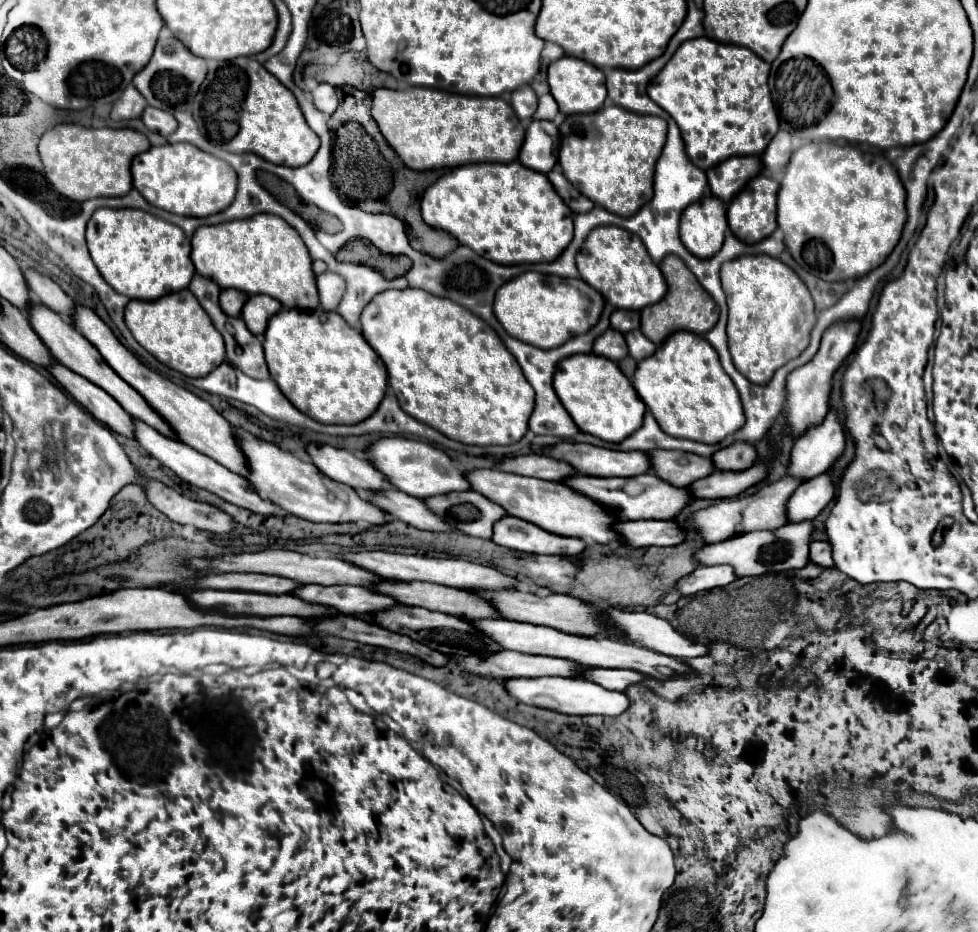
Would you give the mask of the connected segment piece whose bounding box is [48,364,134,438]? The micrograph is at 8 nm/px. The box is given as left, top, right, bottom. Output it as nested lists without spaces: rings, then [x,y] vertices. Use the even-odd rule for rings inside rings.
[[[56,364],[54,368],[48,368],[48,372],[96,420],[100,420],[110,430],[114,430],[114,432],[118,432],[126,438],[134,438],[134,428],[132,428],[130,414],[116,400],[112,400],[112,396],[108,396],[108,392],[104,392],[102,388],[84,380],[80,374],[64,368],[62,364]]]

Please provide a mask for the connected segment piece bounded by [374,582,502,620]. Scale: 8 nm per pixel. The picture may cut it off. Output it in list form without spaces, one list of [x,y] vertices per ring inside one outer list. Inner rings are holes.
[[[384,582],[374,586],[378,592],[388,594],[392,598],[396,598],[398,602],[406,604],[406,606],[422,606],[422,608],[430,608],[436,612],[444,612],[444,614],[452,614],[452,616],[460,616],[460,618],[468,618],[468,620],[484,620],[484,618],[502,618],[496,608],[484,600],[482,596],[470,592],[470,590],[460,590],[460,588],[450,588],[450,586],[440,586],[440,584],[428,584],[428,582]],[[478,614],[478,616],[474,616]]]

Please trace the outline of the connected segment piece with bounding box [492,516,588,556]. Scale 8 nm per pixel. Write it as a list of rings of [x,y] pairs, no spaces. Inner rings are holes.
[[[506,516],[494,524],[492,540],[500,546],[520,552],[530,552],[530,554],[574,556],[588,546],[582,538],[556,536],[552,532],[544,532],[532,522],[518,520],[514,516]]]

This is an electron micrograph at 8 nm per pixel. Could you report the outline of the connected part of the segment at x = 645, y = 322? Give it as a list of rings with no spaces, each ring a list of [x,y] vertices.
[[[674,254],[666,256],[658,266],[660,266],[664,278],[666,278],[668,292],[666,292],[664,300],[660,300],[654,306],[648,306],[648,308],[644,308],[640,312],[642,314],[642,326],[640,326],[640,330],[654,344],[662,344],[668,338],[668,334],[678,332],[678,330],[690,330],[694,334],[706,334],[708,330],[712,330],[714,324],[718,322],[716,302],[700,286],[700,282],[696,280],[696,276],[692,276],[692,272],[688,270],[688,266],[678,256],[674,256]]]

